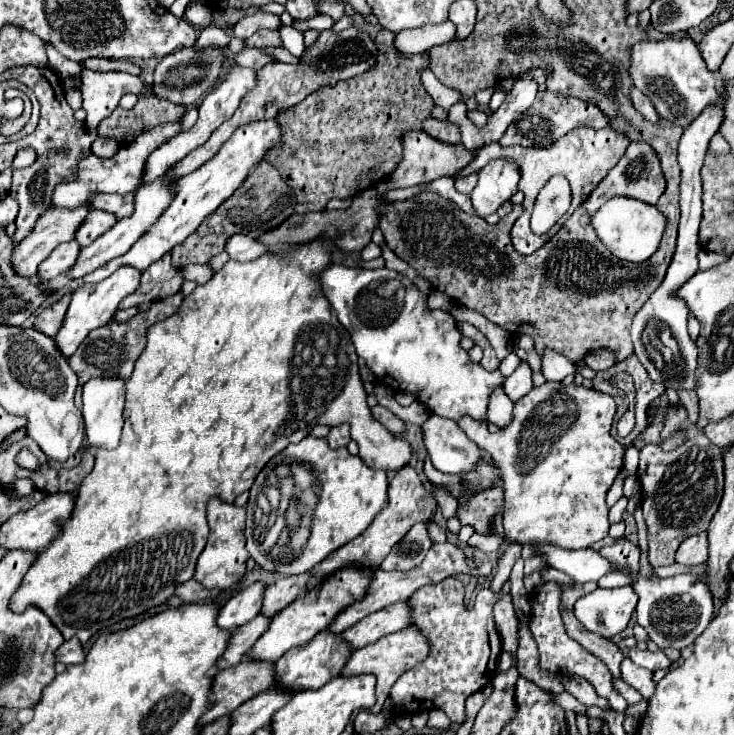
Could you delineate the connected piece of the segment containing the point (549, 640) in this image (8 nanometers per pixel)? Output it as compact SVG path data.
M550 581L550 583L544 583L544 587L530 599L532 603L532 615L530 615L530 633L534 637L534 641L538 643L538 651L540 651L540 667L550 671L550 673L558 673L558 675L568 675L568 673L574 673L574 675L580 675L584 679L588 679L596 693L600 697L606 697L610 707L618 713L624 713L624 709L628 707L628 703L624 701L622 695L614 693L614 687L612 687L612 675L608 671L608 667L598 659L594 657L590 651L586 651L580 643L576 643L574 639L570 639L564 631L564 625L562 625L562 617L560 617L560 585Z

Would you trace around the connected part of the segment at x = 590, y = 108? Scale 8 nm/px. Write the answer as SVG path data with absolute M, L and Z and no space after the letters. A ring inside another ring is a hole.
M542 91L542 93L536 95L530 109L526 109L526 113L522 113L522 117L518 117L516 123L512 123L506 129L506 133L500 139L500 145L502 147L508 147L508 145L522 145L522 147L550 145L558 137L566 135L570 129L582 127L582 125L602 129L602 127L608 125L608 117L596 105L590 105L588 101L582 101L582 99L576 99L576 97L566 97L566 95L560 95L560 93Z

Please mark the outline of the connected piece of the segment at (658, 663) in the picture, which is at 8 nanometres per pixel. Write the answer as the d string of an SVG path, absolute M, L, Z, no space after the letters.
M630 649L628 651L628 657L638 665L638 667L644 667L644 669L650 669L650 671L658 671L658 669L668 669L672 665L672 661L664 655L662 649L658 651L640 651L640 649Z

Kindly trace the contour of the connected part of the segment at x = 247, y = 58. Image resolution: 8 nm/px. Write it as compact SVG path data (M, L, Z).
M222 49L222 53L226 53L226 57L230 57L230 59L236 59L238 65L250 67L250 69L256 69L256 71L262 69L264 65L276 61L274 55L268 55L268 53L264 53L262 49L246 49L246 51L240 53L240 55L234 55L230 49Z

